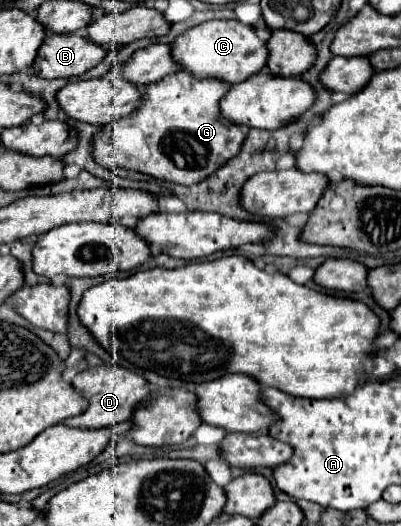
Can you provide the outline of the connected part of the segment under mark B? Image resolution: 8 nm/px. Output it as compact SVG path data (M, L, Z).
M49 35L39 49L35 69L45 79L79 77L109 55L107 47L87 41L83 35Z

